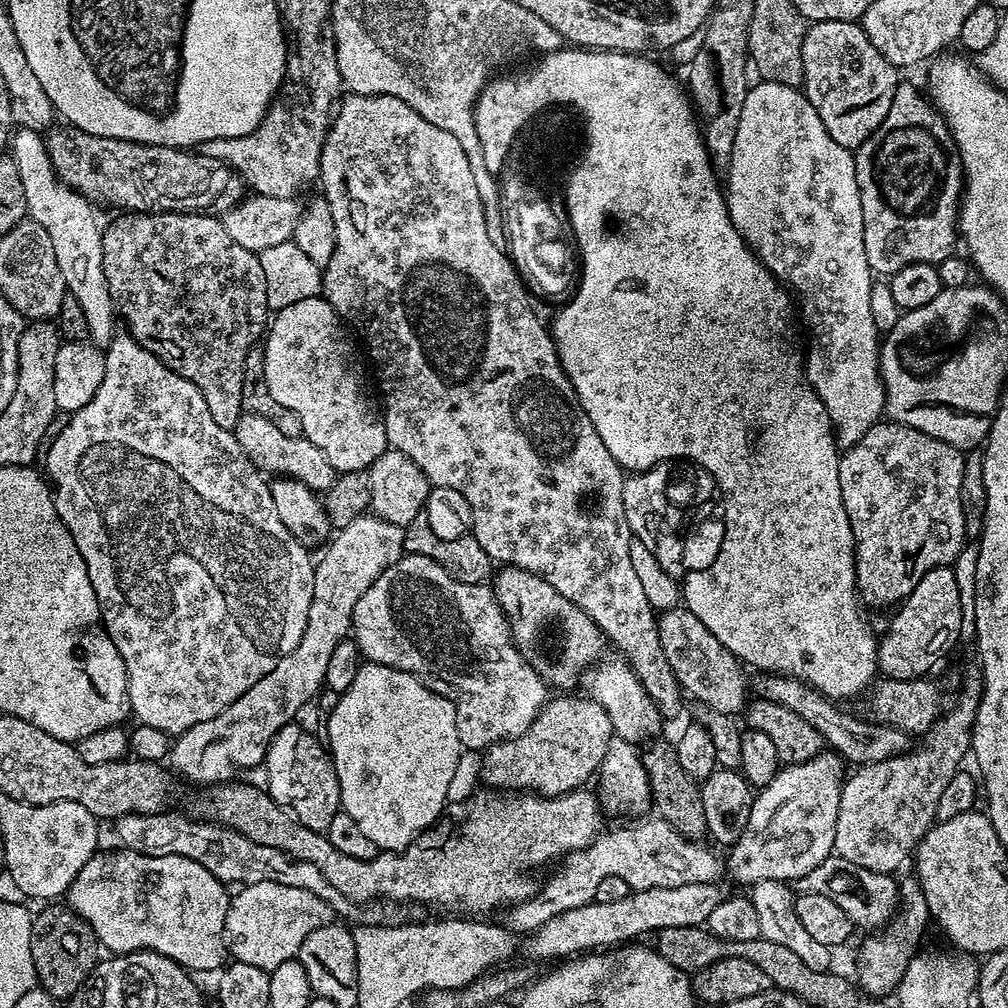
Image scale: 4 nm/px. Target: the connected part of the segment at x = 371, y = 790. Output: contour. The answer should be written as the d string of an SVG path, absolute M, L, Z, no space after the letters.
M361 663L358 674L354 674L354 682L345 692L340 693L338 706L326 716L326 730L328 726L328 740L326 747L334 762L334 770L338 774L338 786L340 787L340 807L343 812L350 814L354 818L354 823L362 829L362 834L374 842L377 850L385 852L401 852L415 836L431 828L440 819L449 803L450 795L448 791L452 788L452 779L456 776L456 771L460 768L460 752L462 745L458 738L458 726L456 725L456 711L454 706L446 698L442 698L436 692L432 692L421 680L406 674L397 668L382 666L381 664Z

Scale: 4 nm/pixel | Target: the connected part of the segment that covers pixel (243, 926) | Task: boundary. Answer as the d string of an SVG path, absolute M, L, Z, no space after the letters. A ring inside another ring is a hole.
M258 882L245 884L237 892L240 893L229 899L226 910L224 947L235 963L254 966L266 973L272 973L282 962L297 959L302 942L314 930L337 919L336 911L325 900L308 890L298 890L298 886Z

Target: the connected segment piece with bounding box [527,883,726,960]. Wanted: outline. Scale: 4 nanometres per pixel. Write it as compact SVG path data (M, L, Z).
M687 883L678 887L658 887L650 890L629 891L626 898L621 898L618 902L598 902L593 900L586 906L578 906L574 910L566 910L550 922L546 922L541 928L535 929L527 937L528 956L532 960L557 960L563 958L575 958L581 954L592 954L597 950L612 950L617 946L627 945L629 942L639 941L640 936L655 934L662 929L674 929L675 926L696 926L703 927L709 920L711 911L724 900L725 889L722 890L719 883Z

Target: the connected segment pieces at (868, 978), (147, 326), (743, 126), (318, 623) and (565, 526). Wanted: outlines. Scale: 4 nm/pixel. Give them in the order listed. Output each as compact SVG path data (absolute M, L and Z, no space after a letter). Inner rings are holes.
M901 879L898 884L899 912L894 923L887 930L876 930L865 935L868 937L865 938L864 945L860 948L860 956L864 961L860 964L858 984L867 995L873 998L891 997L902 982L902 974L906 974L906 966L910 966L910 962L921 951L920 939L924 936L924 928L916 924L916 916L927 917L928 907L926 898L920 900L920 893L922 890L919 880Z
M198 211L190 212L134 212L131 214L120 214L112 225L103 229L104 237L102 238L102 266L106 270L106 282L110 286L112 295L112 304L116 307L119 319L128 323L126 328L127 335L137 340L150 354L154 354L174 374L194 382L206 398L206 406L210 406L210 415L222 430L232 432L233 428L238 426L238 420L246 411L244 399L244 367L246 366L246 354L254 346L254 342L259 341L265 335L266 325L270 320L270 309L268 306L268 291L266 290L266 274L262 274L262 262L257 253L246 250L246 246L238 246L230 234L226 234L226 226L223 219L215 215L205 214Z
M765 80L756 82L749 87L746 94L746 102L742 102L742 118L738 118L738 134L734 134L734 150L732 157L726 169L728 175L728 184L726 180L726 199L728 201L728 217L734 222L734 226L738 230L738 234L742 234L742 238L752 247L752 251L756 253L756 257L772 272L777 280L783 282L794 293L795 299L798 301L798 312L804 315L804 324L808 327L808 348L806 344L806 359L804 362L804 374L808 377L808 384L818 394L818 398L822 398L822 406L826 406L826 414L832 423L832 431L836 434L836 443L841 449L853 448L862 438L862 434L866 434L866 430L870 430L875 424L881 423L884 411L884 383L880 377L880 346L882 343L881 333L876 331L874 326L874 317L870 314L870 290L874 283L874 273L871 266L866 262L866 242L864 241L864 231L862 230L862 198L858 194L858 178L856 177L856 157L849 149L838 146L838 142L834 142L834 138L830 138L830 134L826 130L826 126L822 126L822 118L818 118L818 110L814 110L814 106L809 102L808 97L804 95L800 88L791 88L785 84L779 84L773 80Z
M365 514L350 522L350 526L339 529L331 537L326 551L328 553L315 565L314 598L310 598L310 614L306 618L306 630L302 630L302 638L298 646L290 650L290 654L286 654L286 658L282 658L282 662L278 662L278 666L274 666L274 670L270 670L266 678L258 678L258 682L254 682L254 686L250 686L246 694L230 702L230 706L222 710L222 714L206 722L198 722L186 729L181 736L175 737L173 744L176 745L173 746L167 763L177 777L185 776L192 784L215 786L231 781L236 771L237 775L245 768L263 765L268 755L268 748L272 745L278 730L282 730L282 726L293 723L302 703L307 699L316 698L320 690L325 687L326 665L330 662L330 653L334 651L334 646L338 646L338 642L349 639L352 615L354 606L358 606L358 598L366 594L366 590L374 582L374 578L382 574L382 570L386 570L405 555L404 528L394 522L381 520L375 514Z
M348 94L339 101L328 126L328 137L320 159L318 184L319 187L324 187L322 195L330 206L330 214L334 214L336 231L334 254L330 262L322 268L322 295L341 321L349 329L356 328L357 334L364 339L363 347L366 349L367 359L370 364L372 359L372 364L376 367L374 380L382 397L382 415L389 445L402 450L402 454L406 454L406 458L410 458L410 462L414 462L414 466L418 466L426 474L429 485L458 490L458 494L462 494L462 498L470 502L470 534L478 542L478 546L486 550L492 561L500 566L521 568L550 582L550 586L554 586L554 590L558 590L562 598L570 598L574 606L582 609L604 631L607 641L622 652L620 654L623 659L657 704L661 715L670 718L680 708L682 689L678 678L674 678L674 670L670 670L670 662L666 662L666 654L662 654L661 639L657 632L657 615L646 598L646 590L642 590L638 573L634 570L634 537L626 522L626 510L622 502L626 473L612 457L610 450L606 450L602 438L598 438L590 418L586 418L586 410L582 410L582 402L578 402L578 394L565 374L564 367L560 365L552 333L545 321L537 316L530 293L509 259L508 252L494 246L494 241L490 239L486 230L482 198L478 198L478 185L474 183L474 170L470 170L470 158L466 150L462 150L458 138L454 138L450 130L442 130L442 126L426 122L426 118L422 118L418 110L402 102L402 98Z

